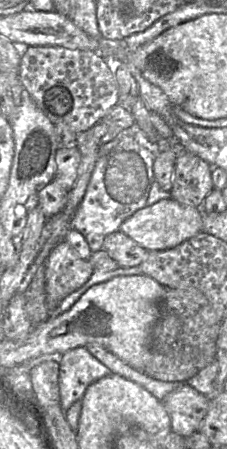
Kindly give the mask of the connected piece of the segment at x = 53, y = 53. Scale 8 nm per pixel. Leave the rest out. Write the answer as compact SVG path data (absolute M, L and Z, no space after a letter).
M26 47L19 74L24 90L55 127L68 127L76 135L91 129L119 104L115 73L106 60L88 50Z

